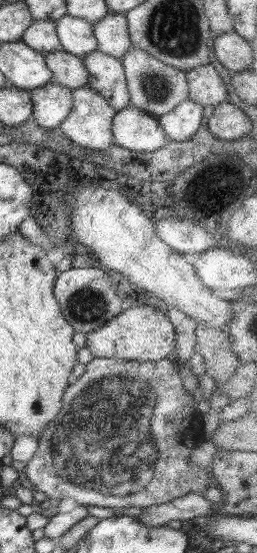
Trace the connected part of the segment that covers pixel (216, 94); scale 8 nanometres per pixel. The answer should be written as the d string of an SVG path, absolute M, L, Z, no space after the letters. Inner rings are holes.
M209 64L195 66L186 73L186 83L188 84L188 100L206 106L219 105L226 102L227 89L218 72Z

